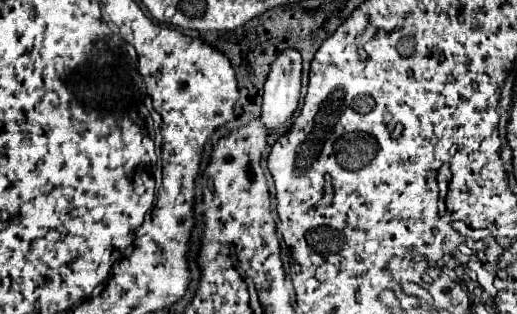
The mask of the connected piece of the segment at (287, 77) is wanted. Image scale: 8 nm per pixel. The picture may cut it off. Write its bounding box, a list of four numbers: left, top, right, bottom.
[262,50,302,134]

